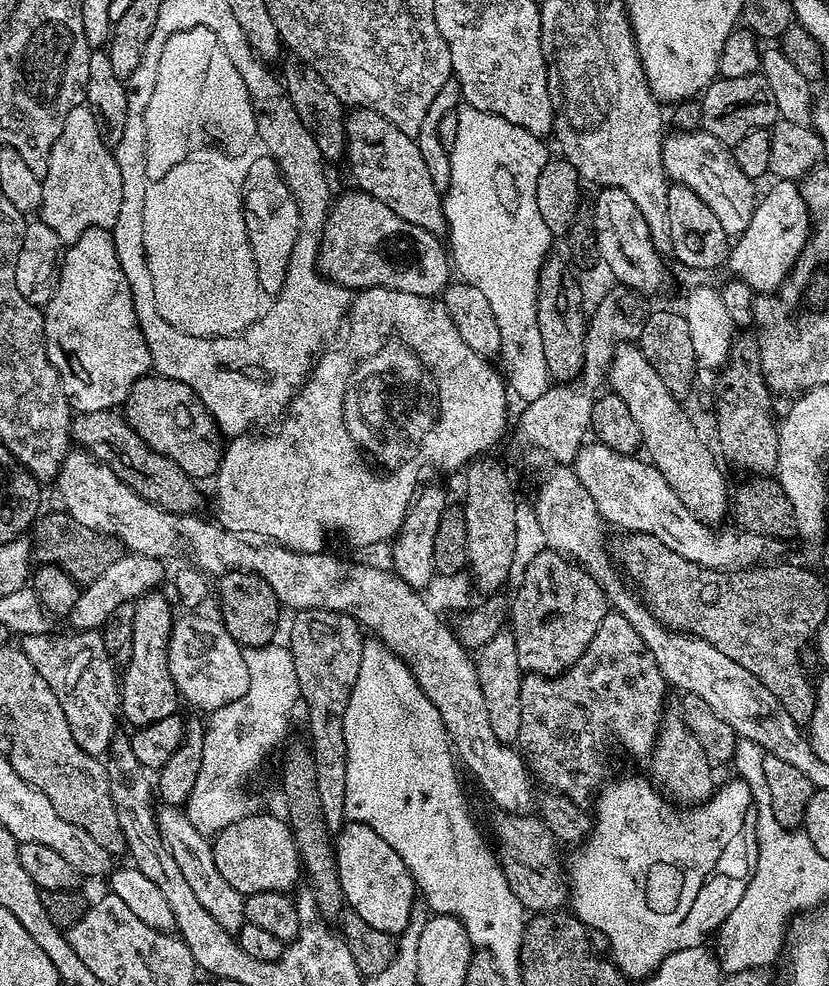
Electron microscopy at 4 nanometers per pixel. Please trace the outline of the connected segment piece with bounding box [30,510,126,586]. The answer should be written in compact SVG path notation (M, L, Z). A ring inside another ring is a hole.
M63 510L46 512L35 521L30 532L35 559L40 564L58 565L77 584L81 586L92 584L126 553L120 541L114 539L113 536L107 536L82 526L82 522L75 520L69 512Z

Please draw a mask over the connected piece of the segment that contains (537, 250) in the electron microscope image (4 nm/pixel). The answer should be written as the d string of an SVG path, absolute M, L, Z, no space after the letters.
M467 106L461 107L457 116L458 134L448 154L450 186L442 196L444 221L448 223L446 244L450 249L450 260L455 271L456 268L460 271L459 279L476 287L486 302L490 302L490 310L494 310L498 334L502 334L498 360L504 363L502 375L511 395L521 396L524 402L542 398L550 387L550 377L546 353L542 350L542 334L538 334L536 295L540 267L550 255L548 247L554 243L554 237L550 230L546 230L542 214L538 214L536 187L538 174L542 174L542 166L546 166L550 152L541 137L530 134L530 130L522 130L522 126L514 126L514 122L506 122L506 118Z

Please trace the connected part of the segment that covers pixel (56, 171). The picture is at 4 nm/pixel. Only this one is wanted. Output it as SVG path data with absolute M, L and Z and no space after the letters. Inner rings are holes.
M82 103L66 114L62 134L58 134L58 142L54 142L48 155L39 219L67 246L91 228L112 229L122 210L122 200L122 174L113 149L102 138L94 113L87 103Z

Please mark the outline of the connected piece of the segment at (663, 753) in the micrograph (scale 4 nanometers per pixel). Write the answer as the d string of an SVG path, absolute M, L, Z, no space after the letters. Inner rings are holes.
M665 711L664 719L660 721L660 733L656 736L656 745L652 747L650 763L651 779L655 787L677 805L691 806L711 798L714 791L714 765L706 758L706 753L702 751L702 745L694 738L694 734L690 734L679 711Z

